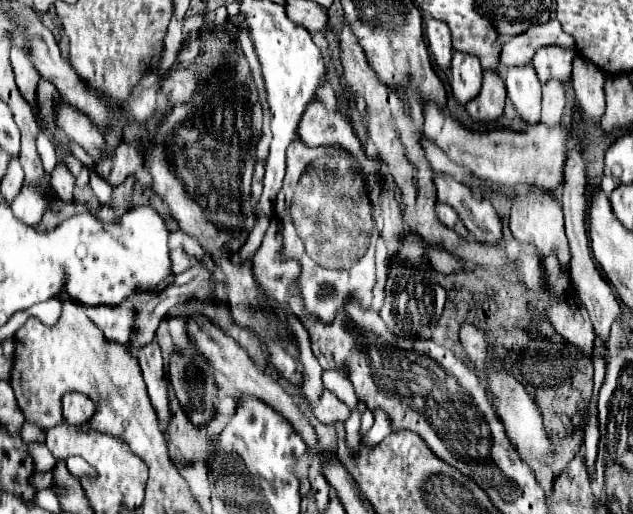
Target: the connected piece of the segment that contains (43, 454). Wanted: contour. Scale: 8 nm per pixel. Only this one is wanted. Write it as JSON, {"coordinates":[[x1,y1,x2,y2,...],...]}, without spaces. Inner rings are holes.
{"coordinates":[[28,443,29,451,34,459,35,469,39,472,46,472,52,470,58,460,53,457,51,452,47,449,45,444]]}

